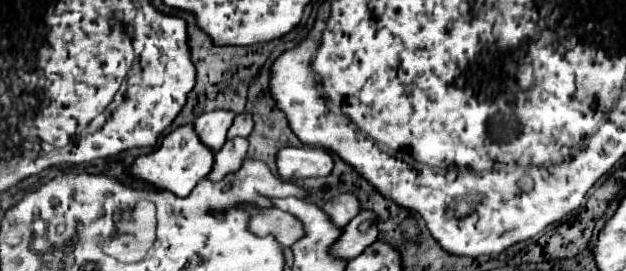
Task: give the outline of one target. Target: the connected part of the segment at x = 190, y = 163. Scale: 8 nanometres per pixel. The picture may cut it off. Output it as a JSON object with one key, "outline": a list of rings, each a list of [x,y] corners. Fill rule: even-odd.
{"outline":[[[180,125],[178,129],[174,129],[164,137],[158,149],[154,149],[148,155],[136,157],[136,161],[130,167],[130,173],[136,179],[156,185],[158,189],[168,189],[178,197],[188,197],[190,191],[196,187],[196,183],[210,173],[212,163],[214,163],[214,151],[206,143],[202,143],[194,125]]]}

